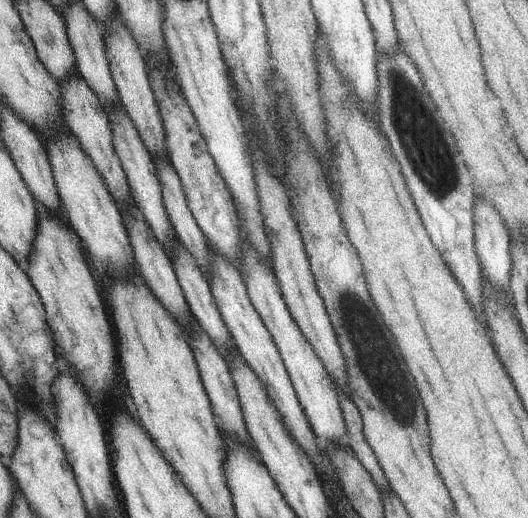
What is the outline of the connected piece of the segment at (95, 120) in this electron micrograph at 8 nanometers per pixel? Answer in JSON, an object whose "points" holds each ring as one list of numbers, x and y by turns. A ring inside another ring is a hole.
{"points":[[78,73,77,76,72,76,72,78,61,82,60,88,62,88,62,107,64,108,62,117,65,127,79,141,84,153,91,158,97,167,98,173,103,178,120,210,134,207,124,170,114,151,110,120,105,108,98,102,96,94,90,90,90,86,78,76]]}

